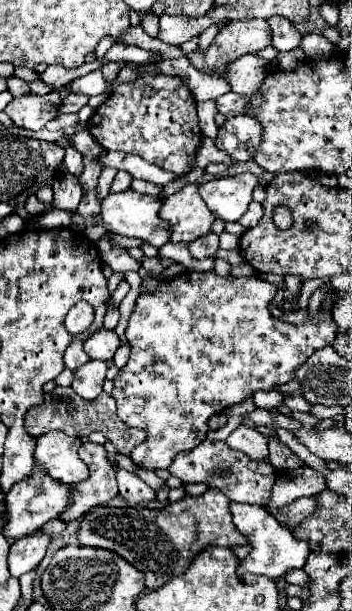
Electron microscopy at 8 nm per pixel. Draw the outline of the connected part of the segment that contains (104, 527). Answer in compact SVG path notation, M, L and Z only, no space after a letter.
M208 488L206 490L206 494L204 496L200 496L200 504L198 504L198 500L196 498L190 498L190 496L186 496L186 498L182 498L180 502L176 502L176 504L170 504L170 506L166 506L164 510L160 510L160 508L108 508L108 506L98 506L98 508L94 508L90 514L86 514L84 516L84 520L82 520L82 526L80 526L80 530L78 530L78 540L80 540L80 544L82 546L98 546L98 548L108 548L108 550L112 550L112 552L116 552L116 554L120 554L124 560L128 560L132 566L136 566L140 572L144 572L146 574L146 588L150 588L150 590L156 590L156 588L160 588L162 584L166 584L166 582L170 582L172 578L176 578L176 576L182 576L184 574L184 570L188 568L188 564L206 548L206 546L226 546L226 548L232 548L232 546L246 546L248 544L248 540L238 532L238 528L232 524L232 512L230 512L230 508L228 508L228 504L230 504L230 500L220 492L220 490L216 490L216 488Z

